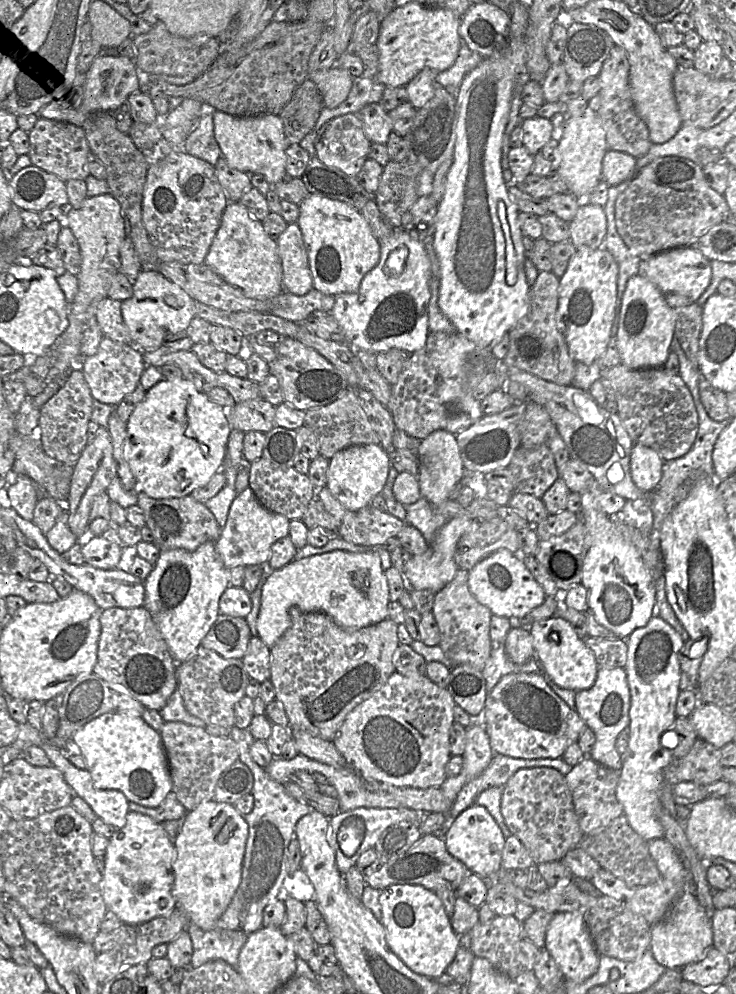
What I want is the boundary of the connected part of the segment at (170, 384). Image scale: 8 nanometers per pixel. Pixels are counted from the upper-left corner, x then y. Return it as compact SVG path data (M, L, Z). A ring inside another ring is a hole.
M183 376L174 380L162 379L146 391L144 398L137 404L126 424L127 434L124 441L124 456L136 480L135 492L144 492L154 499L181 498L190 495L193 490L206 485L212 476L220 471L224 463L228 439L232 431L228 410L212 402L205 393L199 392L195 385Z

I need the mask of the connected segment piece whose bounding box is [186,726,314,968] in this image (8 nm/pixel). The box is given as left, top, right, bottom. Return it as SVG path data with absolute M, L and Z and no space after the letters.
M232 727L230 737L238 747L239 761L252 772L254 784L251 794L254 806L250 813L242 815L248 824L248 837L242 864L240 884L223 915L211 930L202 930L188 921L188 932L193 946L191 967L196 968L212 960L223 960L236 968L238 957L248 937L262 928L263 911L273 901L285 901L289 895L283 894L283 881L288 875L287 861L289 844L294 836L298 821L309 814L312 807L294 799L286 791L284 784L273 780L250 756L249 749L254 737L248 728Z

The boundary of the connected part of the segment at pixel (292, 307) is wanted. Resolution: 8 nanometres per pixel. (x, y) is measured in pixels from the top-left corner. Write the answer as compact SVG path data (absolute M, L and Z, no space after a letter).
M314 288L302 296L283 291L275 297L270 314L300 323L313 311L330 312L335 298Z

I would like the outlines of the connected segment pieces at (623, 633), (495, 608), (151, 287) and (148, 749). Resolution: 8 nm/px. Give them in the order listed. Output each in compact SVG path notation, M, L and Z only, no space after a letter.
M589 491L580 495L580 520L585 525L587 547L581 584L587 591L589 611L600 625L626 640L655 615L655 582L636 549L619 534L611 517L601 510L594 496Z
M507 549L498 550L471 569L468 574L468 586L473 596L486 606L492 615L509 620L523 619L546 599L543 588L527 569L521 555Z
M141 271L133 284L133 296L121 303L121 312L132 344L141 351L154 351L168 336L185 331L195 317L195 303L181 287L160 272Z
M122 712L102 714L76 731L71 742L83 756L96 789L118 790L128 801L151 808L159 806L172 789L169 763L160 732L151 728L139 715Z

